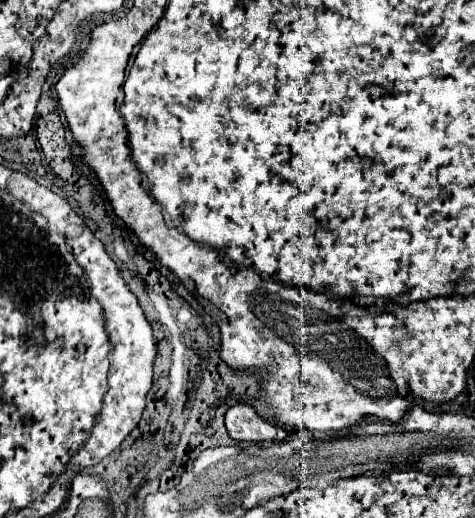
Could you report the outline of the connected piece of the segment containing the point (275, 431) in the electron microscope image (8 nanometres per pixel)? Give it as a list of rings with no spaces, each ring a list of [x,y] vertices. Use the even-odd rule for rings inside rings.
[[[233,405],[225,413],[225,427],[231,439],[235,441],[249,441],[249,443],[261,443],[261,441],[283,441],[285,429],[271,425],[269,421],[255,415],[253,407],[249,405]]]

